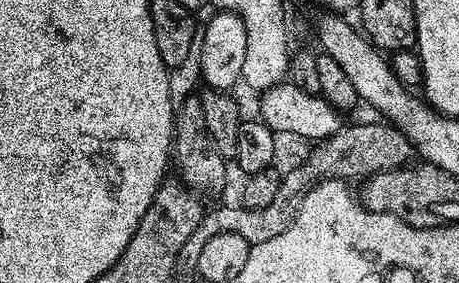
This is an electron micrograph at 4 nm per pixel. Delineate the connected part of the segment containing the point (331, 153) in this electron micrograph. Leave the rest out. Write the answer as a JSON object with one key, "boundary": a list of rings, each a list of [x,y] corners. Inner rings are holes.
{"boundary":[[[378,122],[382,124],[350,124],[347,123],[336,134],[332,134],[326,140],[321,141],[317,145],[318,148],[314,152],[314,157],[307,164],[302,164],[299,168],[288,171],[282,177],[282,185],[280,186],[280,194],[276,194],[276,198],[272,198],[272,202],[263,208],[243,208],[235,206],[235,208],[214,208],[207,211],[206,215],[210,220],[214,220],[214,235],[219,236],[225,232],[241,232],[244,239],[250,245],[269,244],[272,238],[276,238],[276,234],[284,234],[288,230],[288,226],[294,225],[296,214],[301,209],[302,197],[309,193],[312,185],[319,178],[341,178],[347,182],[353,181],[353,176],[362,176],[361,178],[369,178],[382,172],[385,168],[401,168],[411,163],[410,159],[415,159],[416,153],[412,142],[408,142],[405,134],[397,128],[397,126],[389,122]]]}

